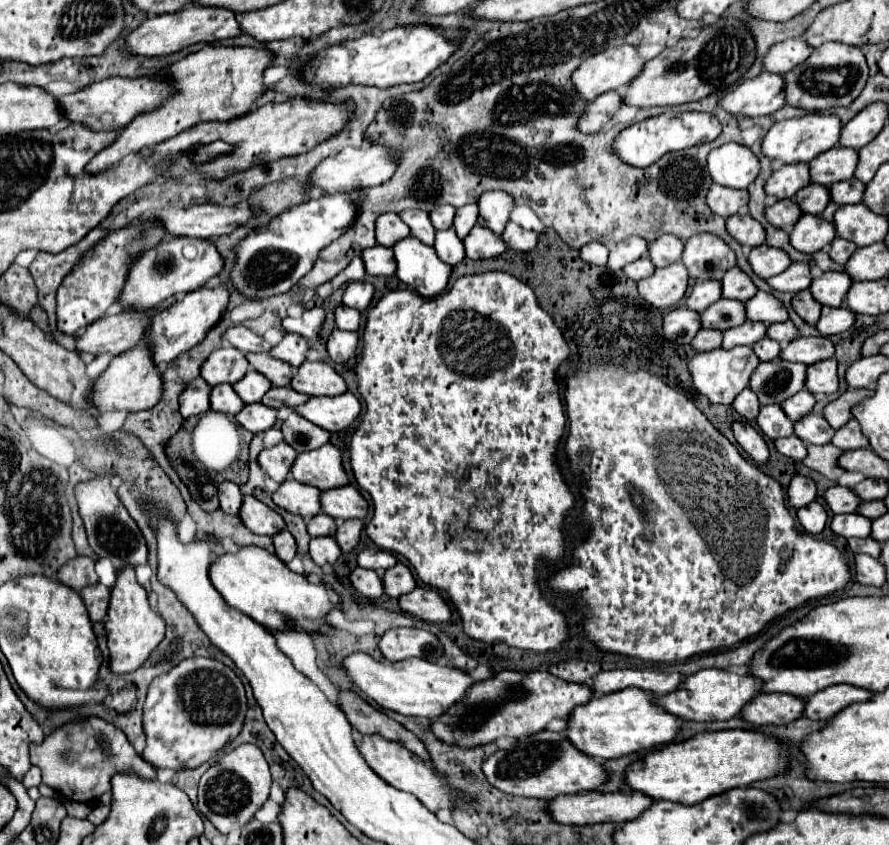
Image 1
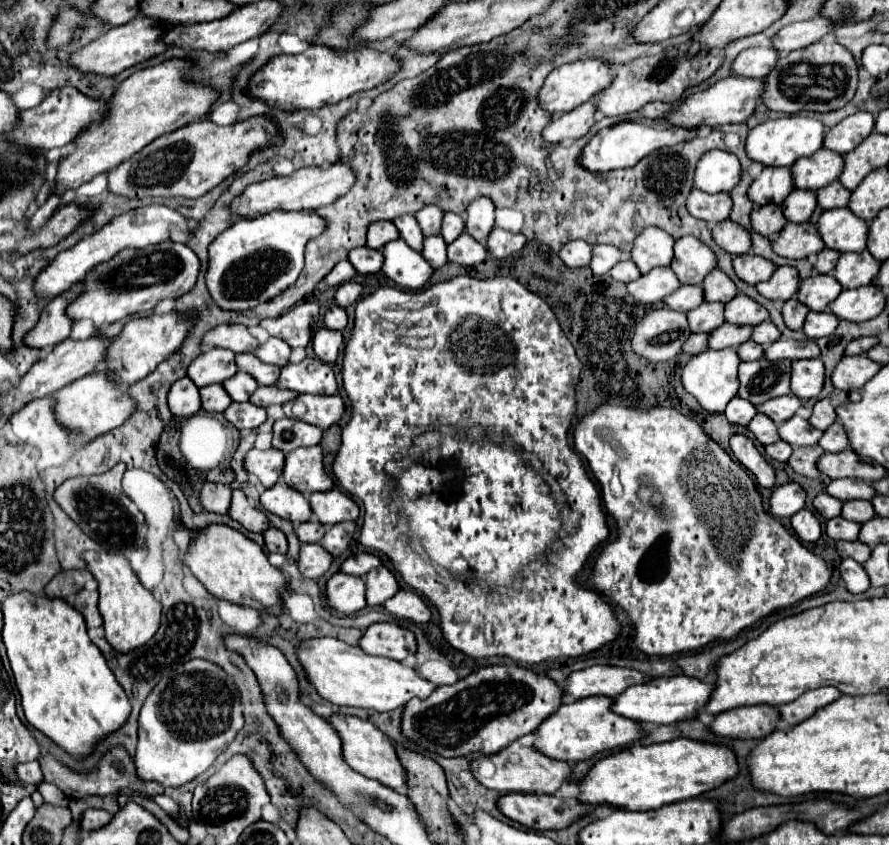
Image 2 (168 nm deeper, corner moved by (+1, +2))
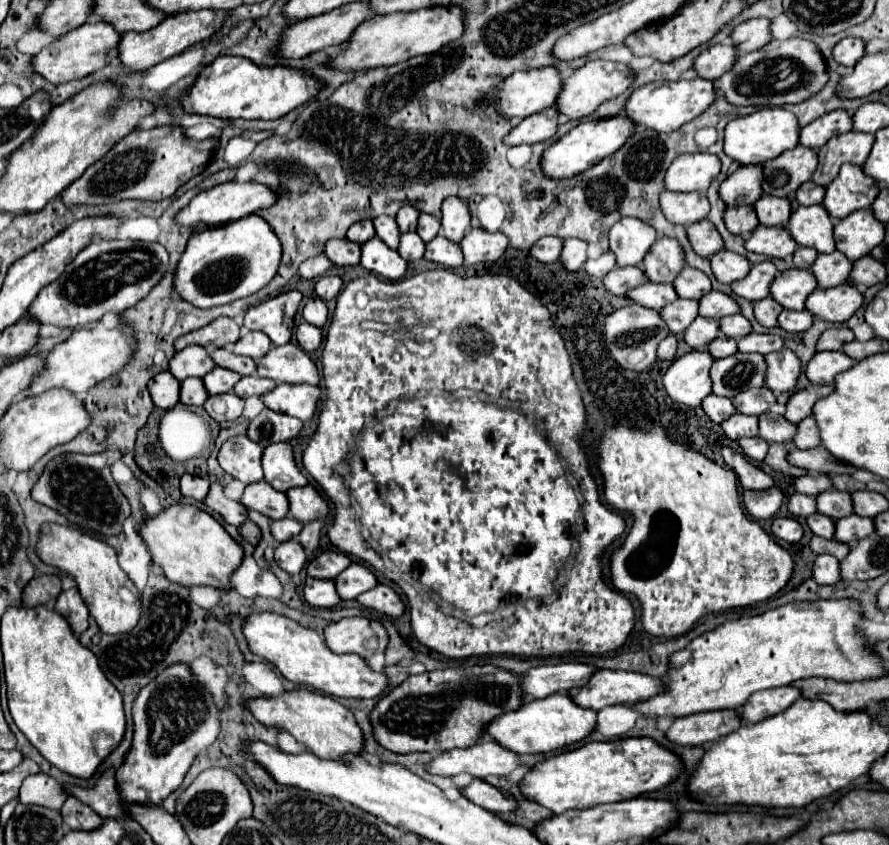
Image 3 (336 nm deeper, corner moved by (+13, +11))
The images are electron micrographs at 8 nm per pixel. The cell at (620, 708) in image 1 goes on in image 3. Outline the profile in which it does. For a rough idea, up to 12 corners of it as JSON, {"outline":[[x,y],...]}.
{"outline":[[566,694],[526,700],[484,736],[516,754],[586,738],[596,712]]}

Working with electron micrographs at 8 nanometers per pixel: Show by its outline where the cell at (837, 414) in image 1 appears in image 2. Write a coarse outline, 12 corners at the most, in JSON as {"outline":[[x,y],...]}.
{"outline":[[836,391],[814,405],[808,419],[816,429],[836,421],[836,407],[846,395]]}

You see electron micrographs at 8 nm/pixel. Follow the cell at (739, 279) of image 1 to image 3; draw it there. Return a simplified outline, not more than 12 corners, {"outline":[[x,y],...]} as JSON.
{"outline":[[686,266],[676,276],[678,298],[700,300],[712,290],[704,272]]}

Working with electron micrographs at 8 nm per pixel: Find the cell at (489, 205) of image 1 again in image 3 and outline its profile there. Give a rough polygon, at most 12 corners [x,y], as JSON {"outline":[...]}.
{"outline":[[456,196],[442,202],[442,234],[460,242],[470,226],[468,204]]}

